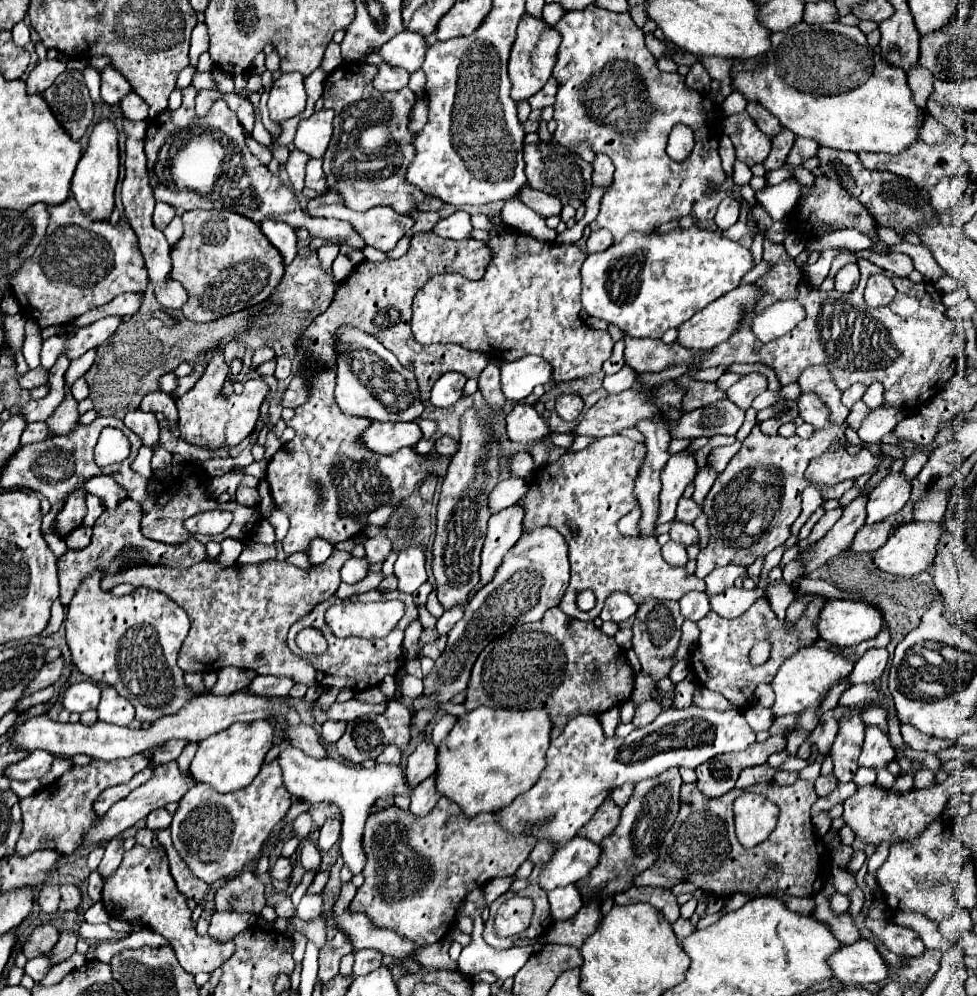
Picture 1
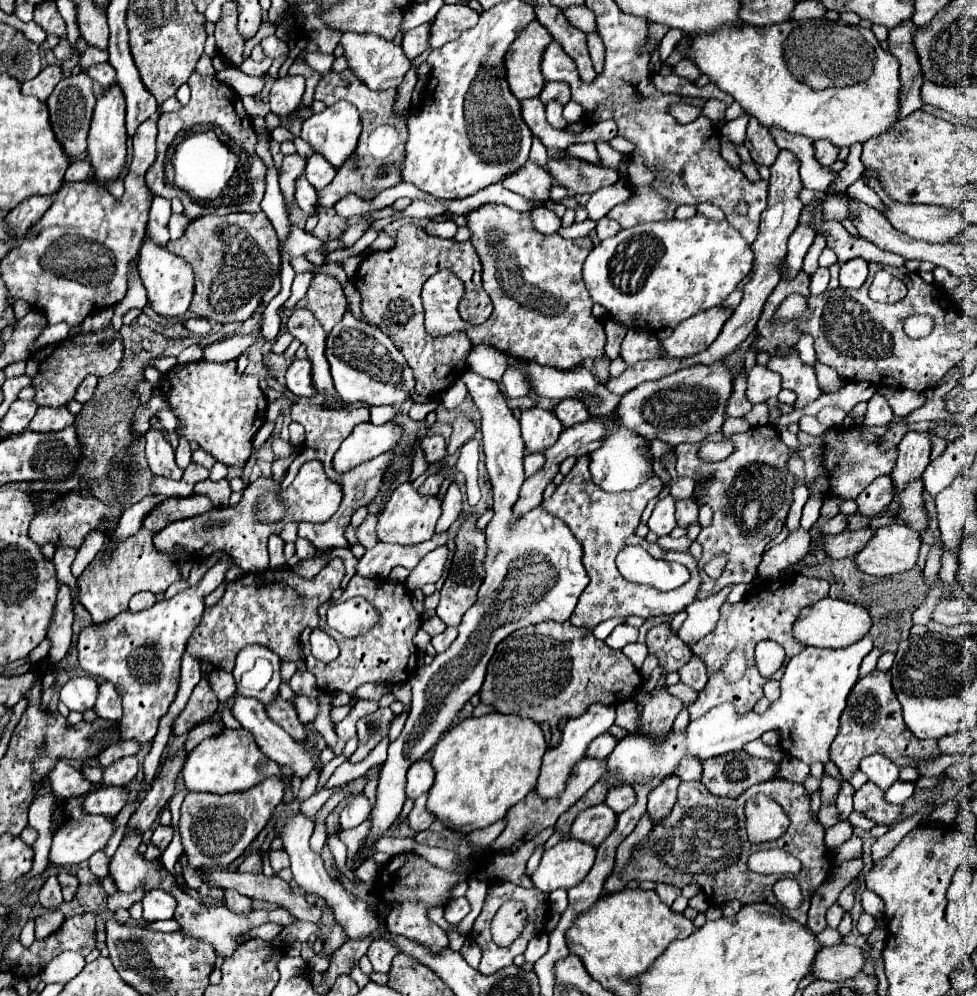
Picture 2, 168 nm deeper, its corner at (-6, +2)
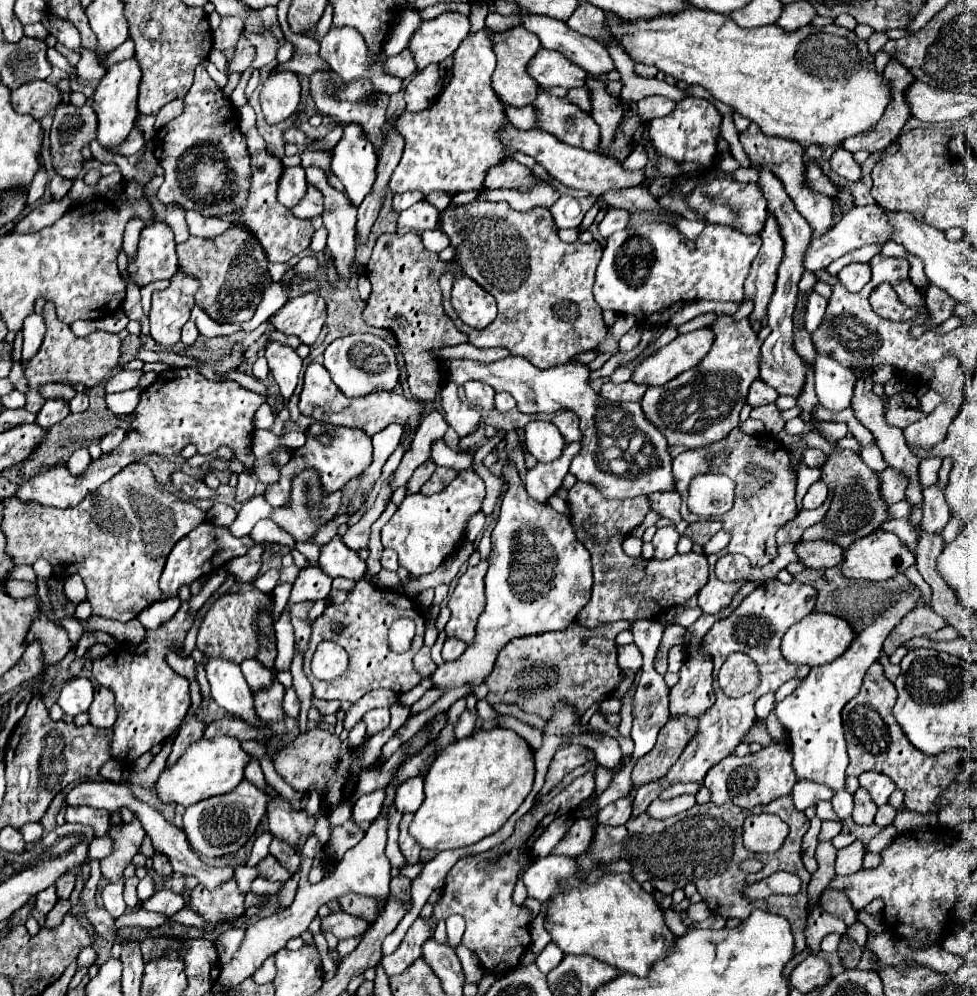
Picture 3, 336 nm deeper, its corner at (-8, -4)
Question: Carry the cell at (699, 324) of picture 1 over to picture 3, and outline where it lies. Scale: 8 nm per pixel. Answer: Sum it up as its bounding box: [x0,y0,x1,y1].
[631,327,713,387]

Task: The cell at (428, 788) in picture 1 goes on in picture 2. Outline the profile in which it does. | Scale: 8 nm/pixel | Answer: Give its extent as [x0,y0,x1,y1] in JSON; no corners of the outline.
[409,793,433,831]

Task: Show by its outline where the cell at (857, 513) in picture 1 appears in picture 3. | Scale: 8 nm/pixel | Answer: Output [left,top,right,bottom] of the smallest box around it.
[879,467,907,505]

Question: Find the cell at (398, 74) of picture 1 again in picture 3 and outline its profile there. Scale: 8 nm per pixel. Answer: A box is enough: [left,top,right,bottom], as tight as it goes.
[319,25,403,95]

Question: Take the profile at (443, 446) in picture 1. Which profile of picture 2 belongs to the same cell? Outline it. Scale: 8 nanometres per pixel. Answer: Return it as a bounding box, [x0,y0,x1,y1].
[419,435,447,465]

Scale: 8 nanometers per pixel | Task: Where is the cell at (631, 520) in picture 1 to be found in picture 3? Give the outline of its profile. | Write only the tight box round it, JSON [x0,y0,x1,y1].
[623,535,643,557]

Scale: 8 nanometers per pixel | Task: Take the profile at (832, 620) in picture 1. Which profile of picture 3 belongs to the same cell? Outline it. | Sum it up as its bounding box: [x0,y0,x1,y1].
[781,613,855,667]

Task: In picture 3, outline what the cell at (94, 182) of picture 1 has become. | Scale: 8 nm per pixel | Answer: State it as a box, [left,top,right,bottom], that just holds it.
[93,59,141,147]

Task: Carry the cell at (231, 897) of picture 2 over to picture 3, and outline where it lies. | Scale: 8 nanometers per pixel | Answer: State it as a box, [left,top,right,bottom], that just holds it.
[235,865,257,891]

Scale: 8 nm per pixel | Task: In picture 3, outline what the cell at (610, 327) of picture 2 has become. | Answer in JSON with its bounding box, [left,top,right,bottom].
[611,315,635,339]

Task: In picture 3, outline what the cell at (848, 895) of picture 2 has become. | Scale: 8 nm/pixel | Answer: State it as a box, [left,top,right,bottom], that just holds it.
[805,905,847,955]

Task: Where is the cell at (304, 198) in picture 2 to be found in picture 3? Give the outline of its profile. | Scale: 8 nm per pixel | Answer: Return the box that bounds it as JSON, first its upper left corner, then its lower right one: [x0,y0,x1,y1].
[279,167,308,209]

